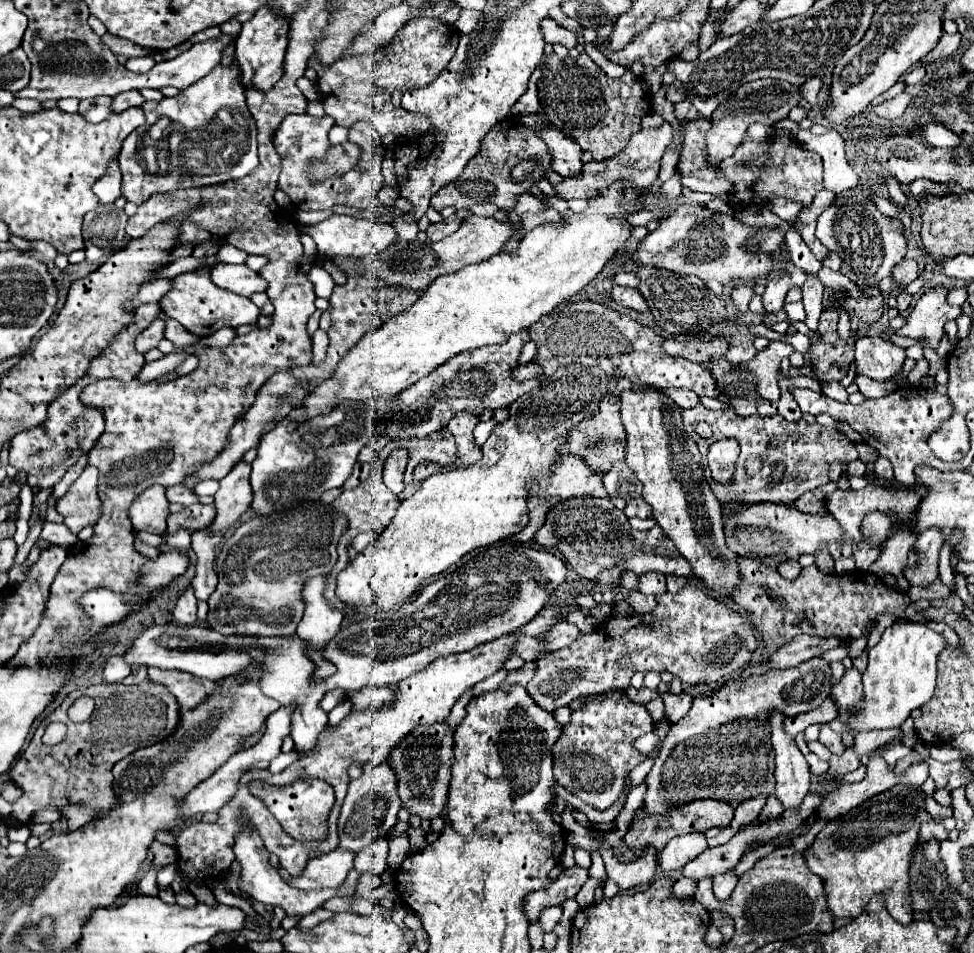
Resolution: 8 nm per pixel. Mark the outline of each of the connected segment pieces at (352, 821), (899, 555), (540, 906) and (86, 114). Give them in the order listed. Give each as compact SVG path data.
M387 761L379 765L365 765L365 771L359 779L349 783L347 797L343 801L341 817L339 817L339 847L361 851L377 837L387 837L387 833L397 823L397 811L401 809L401 799L397 793L397 777L393 775L393 767Z
M897 529L897 535L892 535L886 542L881 555L874 562L869 572L883 579L890 574L897 579L897 589L907 591L909 583L903 577L903 569L907 567L907 555L911 545L917 541L917 535L909 529Z
M575 865L564 868L559 877L551 881L547 887L529 893L529 897L525 899L525 913L529 921L535 923L545 907L561 905L565 899L575 897L587 879L589 879L588 870Z
M93 97L79 103L77 111L89 123L101 123L111 115L111 97Z

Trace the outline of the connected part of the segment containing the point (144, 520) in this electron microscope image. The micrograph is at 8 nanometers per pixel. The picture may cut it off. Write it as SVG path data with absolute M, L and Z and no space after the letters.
M153 485L145 489L129 507L129 519L137 531L149 531L161 535L167 529L169 501L165 487Z

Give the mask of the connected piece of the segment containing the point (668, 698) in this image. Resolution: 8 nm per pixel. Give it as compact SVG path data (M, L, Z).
M665 692L661 694L661 697L665 706L665 717L671 723L677 723L681 717L685 717L693 702L693 697L689 693L681 693L679 697L675 697Z

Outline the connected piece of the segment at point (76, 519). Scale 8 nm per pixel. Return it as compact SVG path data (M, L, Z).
M87 465L69 491L57 499L55 509L63 515L63 523L71 531L81 531L87 525L95 525L101 515L101 501L97 499L97 469Z

